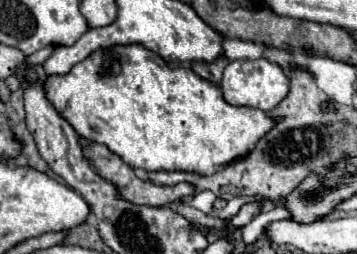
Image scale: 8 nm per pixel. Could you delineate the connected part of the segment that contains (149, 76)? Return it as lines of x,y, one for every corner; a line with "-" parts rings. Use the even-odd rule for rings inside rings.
128,44
128,46
112,46
112,48
100,48
96,52
92,52
86,60
82,60
80,64
74,64
72,70
68,74
62,76
48,76
44,82
44,92
46,98
52,102
52,106
56,108
56,112
60,112
60,116
64,116
64,120
68,120
68,124
78,132
78,136
82,136
88,142
98,142
98,144
106,144
112,152
116,152
128,166
132,168
142,168
148,172
156,172
156,170
186,170
186,172
198,172
198,174
214,174
220,170
220,166
226,166
228,162
244,156
248,150
254,148
256,140
260,136
264,136
264,132
268,132
272,128
272,120
266,116
266,112
258,110
258,108
244,108
244,106
230,106
224,98
220,88
214,82
208,82
204,78
200,78
198,74
194,74
188,66
170,66
166,64
158,54
146,50
140,44
-
106,58
108,60
116,60
120,64
120,72
110,72
110,68
106,68

